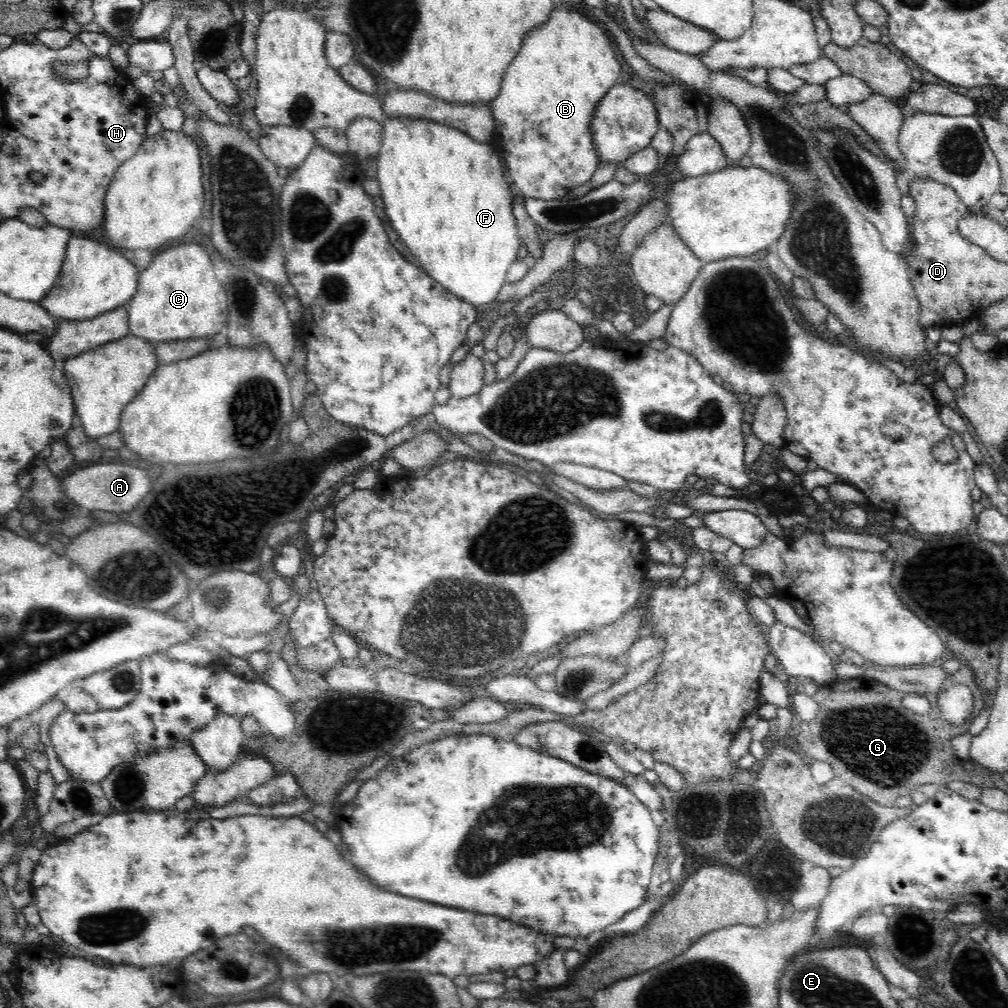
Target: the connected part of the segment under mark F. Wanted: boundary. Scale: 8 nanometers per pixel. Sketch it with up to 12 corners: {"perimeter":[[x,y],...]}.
{"perimeter":[[387,118],[375,178],[423,272],[474,308],[523,245],[492,146]]}

